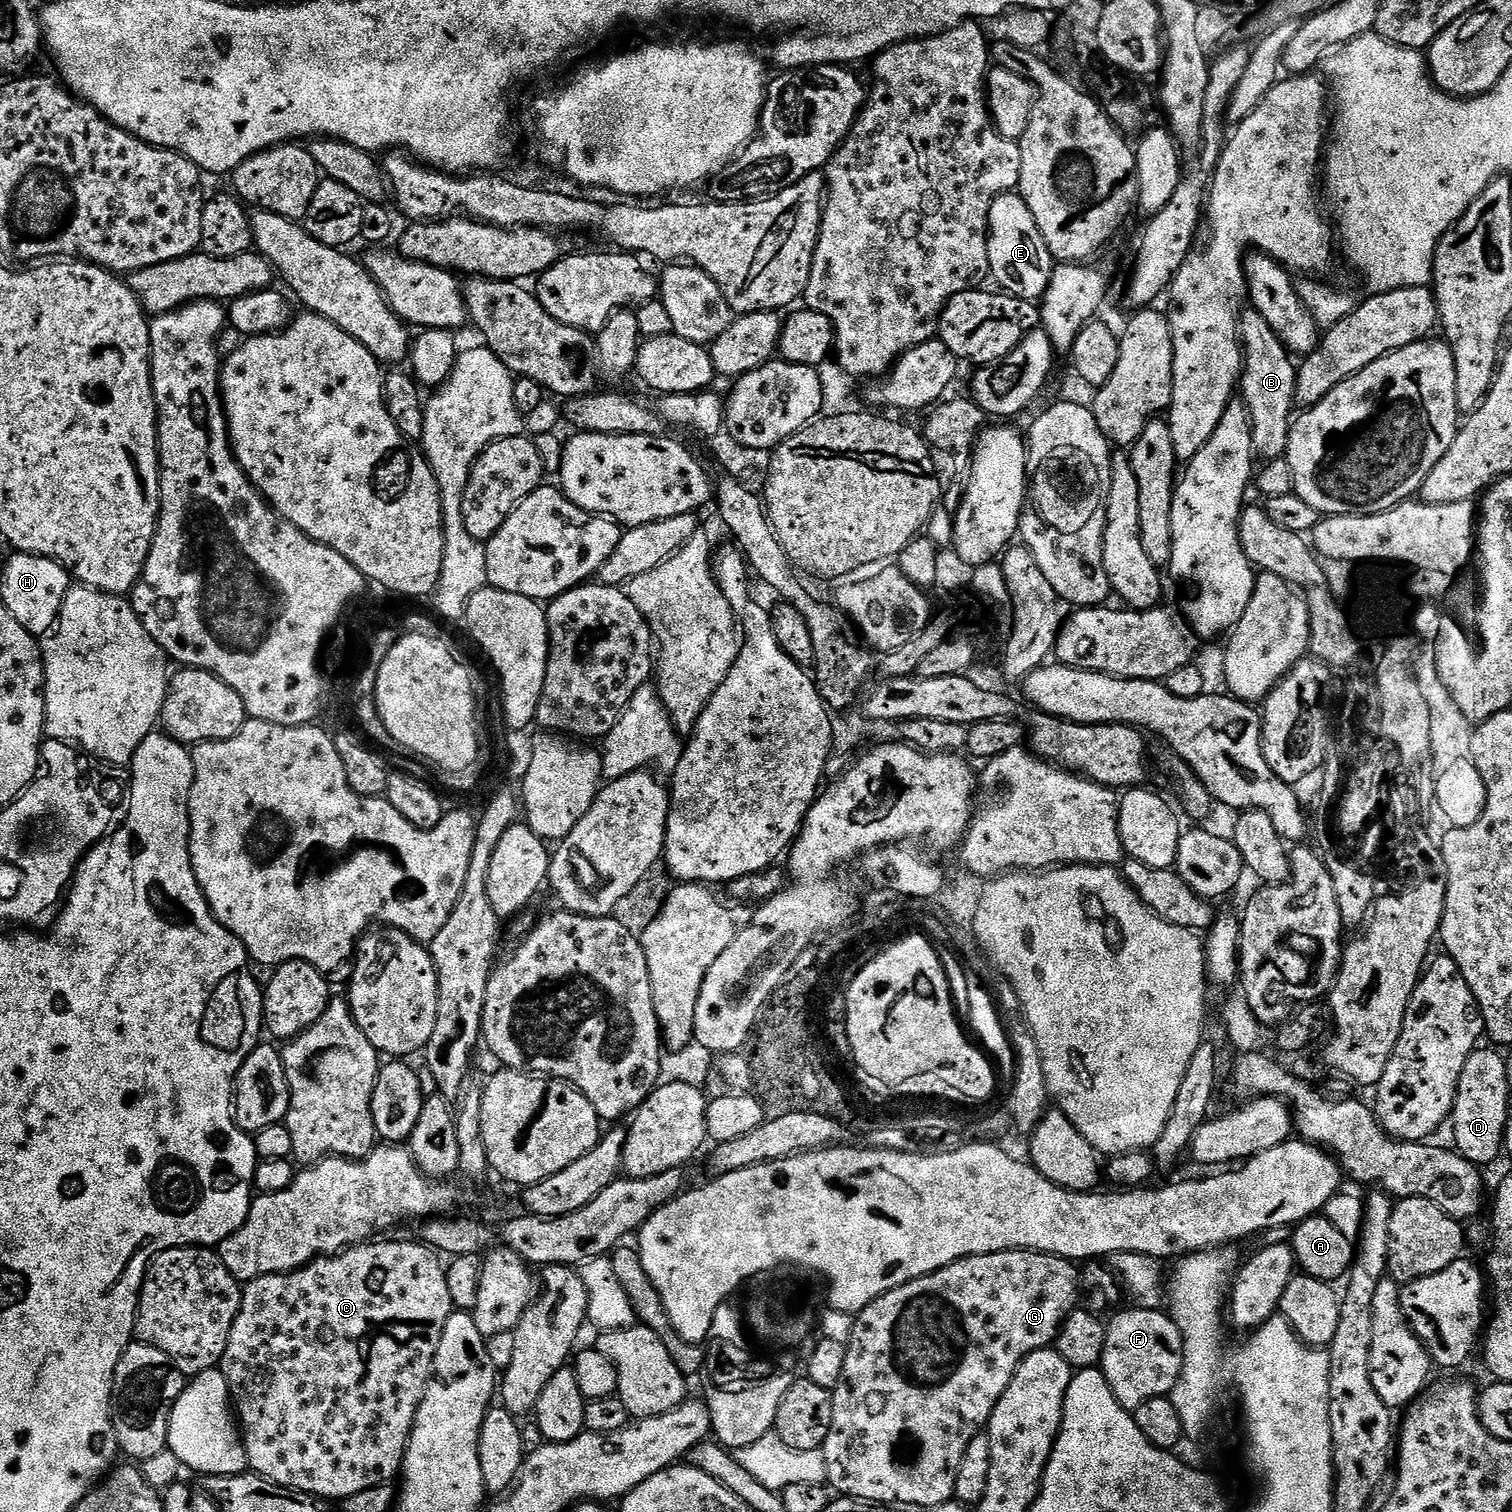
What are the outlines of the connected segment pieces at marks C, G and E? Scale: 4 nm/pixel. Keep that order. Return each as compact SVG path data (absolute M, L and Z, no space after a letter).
M392 1238L357 1244L355 1248L346 1248L334 1256L320 1256L317 1260L310 1261L305 1268L282 1274L266 1274L243 1285L244 1297L240 1303L238 1318L234 1318L226 1354L218 1367L224 1373L234 1411L242 1425L249 1469L256 1475L264 1476L278 1486L321 1496L329 1502L343 1502L350 1498L350 1494L370 1490L370 1486L387 1484L401 1475L418 1406L422 1402L428 1381L432 1379L432 1363L436 1357L438 1342L442 1342L442 1330L446 1330L446 1322L454 1309L445 1261L423 1242L415 1239L388 1239Z
M986 1252L965 1260L955 1260L950 1266L940 1268L928 1276L917 1276L908 1284L900 1284L894 1290L884 1292L870 1306L859 1309L854 1319L854 1330L846 1350L846 1363L838 1386L831 1389L834 1406L834 1422L830 1422L830 1434L826 1434L823 1446L828 1471L828 1484L837 1488L839 1495L854 1500L866 1500L874 1504L909 1504L912 1508L935 1510L954 1497L954 1478L958 1478L958 1466L962 1466L962 1454L970 1446L970 1438L985 1431L992 1411L998 1406L1002 1394L1010 1386L1020 1363L1030 1354L1049 1347L1055 1341L1065 1318L1077 1307L1076 1295L1082 1288L1082 1280L1076 1277L1077 1265L1061 1256L1046 1252Z
M1019 191L1004 192L990 206L988 219L988 270L991 279L997 280L999 287L1009 296L1017 296L1033 302L1043 297L1054 269L1054 258L1046 246L1046 238L1042 238L1042 230L1038 230L1038 222L1034 222L1034 214L1030 214L1030 206L1020 197Z

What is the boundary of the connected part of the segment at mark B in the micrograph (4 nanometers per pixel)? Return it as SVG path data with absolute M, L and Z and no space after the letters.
M1251 306L1240 316L1240 345L1244 350L1244 371L1240 373L1238 392L1252 415L1252 447L1264 455L1265 461L1279 460L1287 453L1292 433L1297 365L1266 318Z

